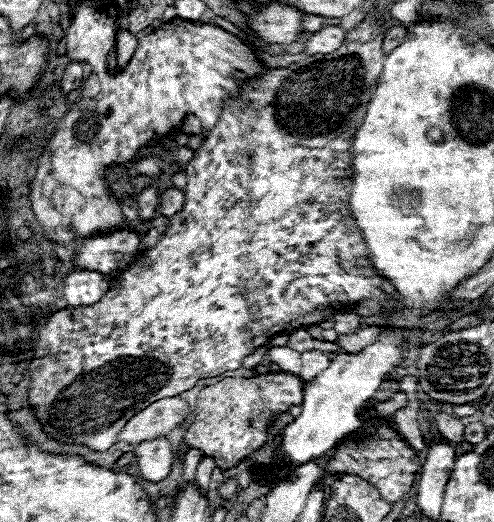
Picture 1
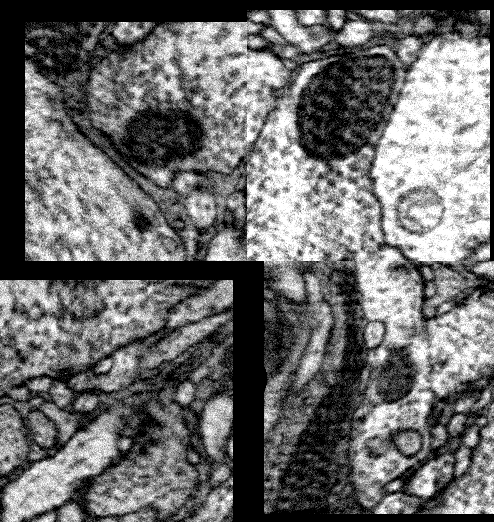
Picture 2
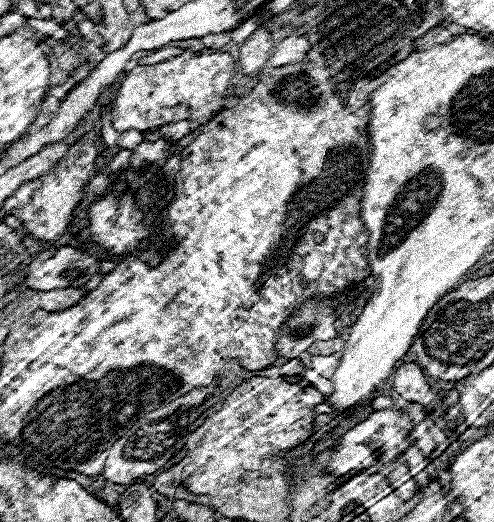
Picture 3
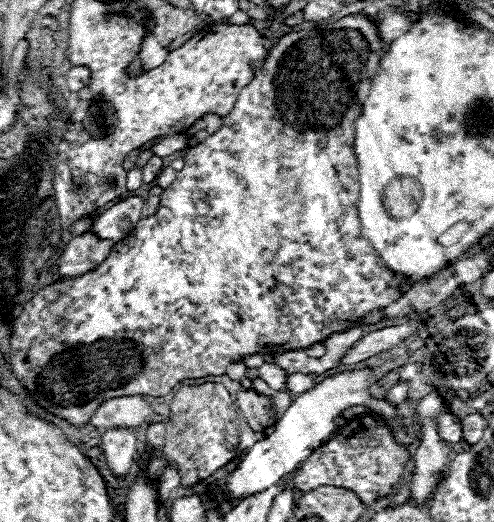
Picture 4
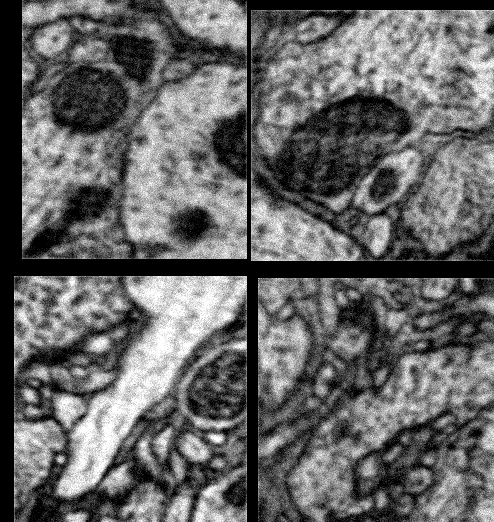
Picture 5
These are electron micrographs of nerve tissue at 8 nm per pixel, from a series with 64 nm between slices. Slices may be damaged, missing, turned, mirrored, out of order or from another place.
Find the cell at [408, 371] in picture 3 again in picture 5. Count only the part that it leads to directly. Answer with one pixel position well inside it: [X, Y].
[197, 452]

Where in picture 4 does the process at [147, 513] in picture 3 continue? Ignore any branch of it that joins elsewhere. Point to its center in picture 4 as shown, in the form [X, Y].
[120, 446]

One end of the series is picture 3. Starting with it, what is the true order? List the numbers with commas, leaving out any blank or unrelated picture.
3, 5, 1, 4, 2

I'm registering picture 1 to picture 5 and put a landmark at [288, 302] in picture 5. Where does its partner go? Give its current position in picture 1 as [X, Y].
[35, 11]

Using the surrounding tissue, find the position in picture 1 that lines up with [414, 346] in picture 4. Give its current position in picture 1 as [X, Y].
[416, 352]

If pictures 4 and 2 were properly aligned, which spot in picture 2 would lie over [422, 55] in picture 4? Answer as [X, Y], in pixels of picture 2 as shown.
[441, 76]

